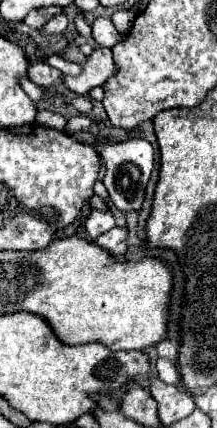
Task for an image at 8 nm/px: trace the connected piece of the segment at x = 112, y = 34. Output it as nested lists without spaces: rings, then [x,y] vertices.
[[[97,17],[97,19],[93,21],[91,29],[93,29],[91,37],[93,37],[93,39],[97,41],[97,45],[101,45],[101,47],[113,47],[113,45],[117,45],[119,41],[125,39],[125,35],[121,35],[121,33],[115,29],[115,25],[111,23],[111,19],[105,19],[105,17]]]

